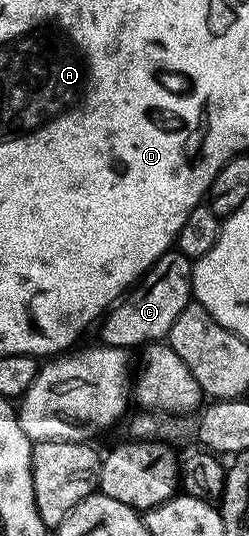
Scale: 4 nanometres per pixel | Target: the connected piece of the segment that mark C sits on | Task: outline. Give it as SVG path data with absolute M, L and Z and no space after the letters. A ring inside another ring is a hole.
M167 252L151 270L142 275L140 281L101 319L97 327L101 345L115 346L129 351L130 346L145 347L152 342L161 342L176 324L176 316L192 300L194 285L192 272L194 262L183 254Z

